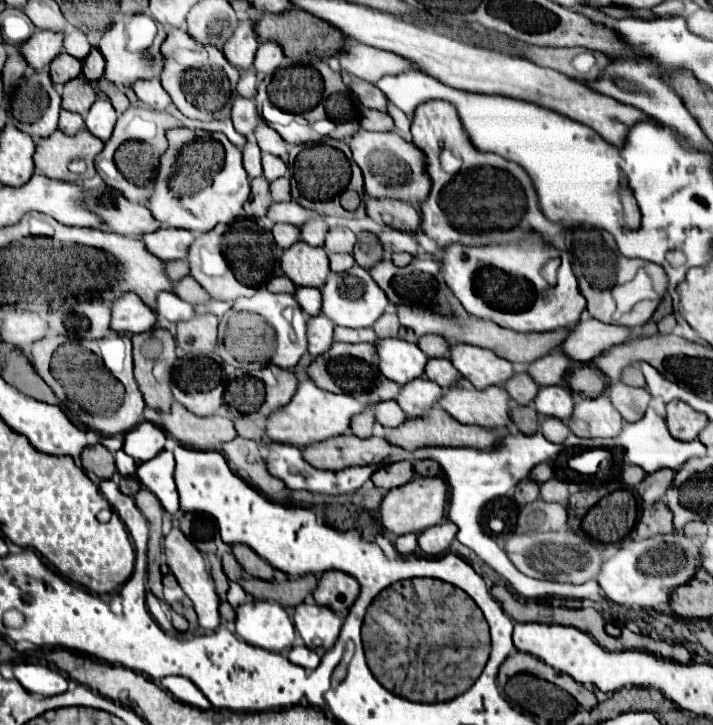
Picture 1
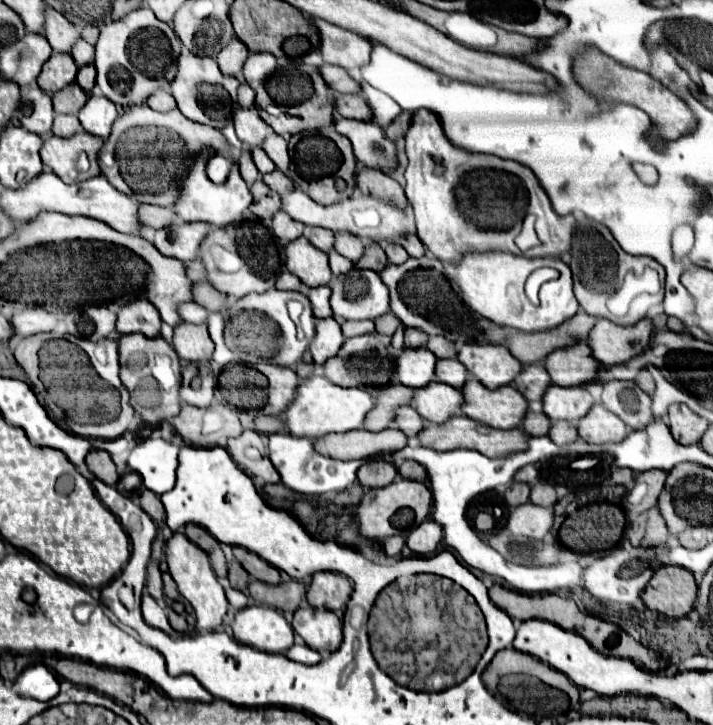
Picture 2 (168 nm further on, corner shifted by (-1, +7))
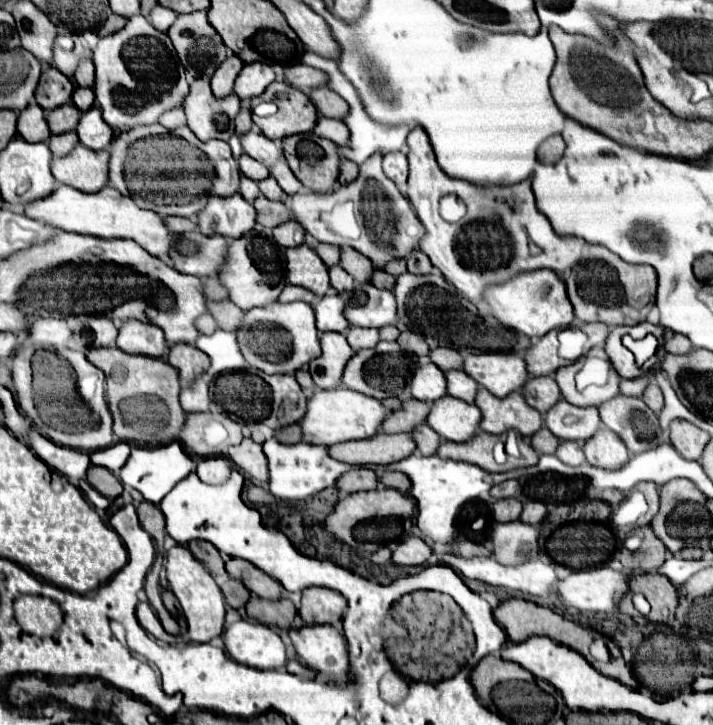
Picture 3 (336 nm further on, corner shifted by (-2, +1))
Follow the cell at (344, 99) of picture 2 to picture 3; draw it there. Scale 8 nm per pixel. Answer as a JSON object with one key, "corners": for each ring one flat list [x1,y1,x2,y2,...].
{"corners":[[317,88,309,94,309,98,317,106,319,114,327,118,343,120,343,114,347,114,347,102,343,102,343,98,339,98,339,94,329,88]]}

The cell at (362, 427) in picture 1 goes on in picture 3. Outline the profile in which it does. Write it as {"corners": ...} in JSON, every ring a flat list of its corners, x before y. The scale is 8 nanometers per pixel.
{"corners":[[405,400,401,402,401,408,391,412,391,416,383,422,383,432,385,434,395,434,395,432,411,432,413,426,425,422,429,414,429,404,419,402,419,400]]}

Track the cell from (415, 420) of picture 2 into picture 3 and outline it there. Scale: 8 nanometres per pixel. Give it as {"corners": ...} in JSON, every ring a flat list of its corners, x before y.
{"corners":[[423,422,423,426,417,426,417,428,411,432,411,436,413,436,415,444,417,444,417,450,419,450,423,456,435,454,437,446,439,446,439,442,441,442,441,436,439,436,435,430,431,430,425,422]]}

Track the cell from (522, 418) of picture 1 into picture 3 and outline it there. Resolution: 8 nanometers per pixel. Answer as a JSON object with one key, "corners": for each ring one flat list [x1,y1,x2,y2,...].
{"corners":[[543,426,539,434,531,436,531,446,537,454,555,454,555,448,559,446,559,438,555,438,555,434,551,434,551,430]]}

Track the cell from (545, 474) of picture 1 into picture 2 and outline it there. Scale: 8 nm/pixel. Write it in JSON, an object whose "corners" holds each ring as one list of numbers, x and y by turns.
{"corners":[[524,466,524,468,520,468,518,472,516,472,516,476,514,476,514,480,516,482,532,482,532,480,536,480,538,478,538,470,534,468,534,466]]}

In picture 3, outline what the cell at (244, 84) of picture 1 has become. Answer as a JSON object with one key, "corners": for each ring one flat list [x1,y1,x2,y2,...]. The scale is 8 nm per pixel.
{"corners":[[243,106,241,108,241,112,239,112,239,116,237,116,237,120,235,120,235,132,237,134,245,134,247,130,251,130,253,128,253,120,251,120,251,110,247,108,247,106]]}

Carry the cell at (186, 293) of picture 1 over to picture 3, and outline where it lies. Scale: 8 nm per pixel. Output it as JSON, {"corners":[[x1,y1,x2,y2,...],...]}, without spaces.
{"corners":[[231,300,223,302,207,302,207,310,215,318,217,326,223,330,237,330,241,326,241,308,237,308]]}

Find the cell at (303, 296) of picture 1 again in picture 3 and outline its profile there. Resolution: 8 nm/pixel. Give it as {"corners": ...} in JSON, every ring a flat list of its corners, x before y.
{"corners":[[337,294,319,298,319,302,313,306,315,318,317,318,317,328,321,332,327,332,327,330,345,332,349,328,349,322,343,316,343,308,345,308,345,302]]}

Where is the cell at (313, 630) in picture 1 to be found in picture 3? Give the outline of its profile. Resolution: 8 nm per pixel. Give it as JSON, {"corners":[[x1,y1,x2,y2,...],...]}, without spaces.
{"corners":[[305,624,289,630,299,658,317,672,341,682,349,676,345,636,331,624]]}

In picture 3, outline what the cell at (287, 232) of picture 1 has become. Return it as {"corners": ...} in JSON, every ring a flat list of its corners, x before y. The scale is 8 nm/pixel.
{"corners":[[289,220,289,222,283,222,283,224,273,228,273,238,275,238,275,242,279,246,285,246,285,248,297,246,297,238,295,238,297,230,301,230,301,226,297,222]]}

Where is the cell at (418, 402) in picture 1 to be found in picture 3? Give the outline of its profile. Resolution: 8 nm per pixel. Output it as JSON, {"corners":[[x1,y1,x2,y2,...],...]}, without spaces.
{"corners":[[449,394,439,398,439,402,431,402,431,414,427,416,427,424,445,440,465,442,479,430,481,412,475,404,459,402,459,398,451,398]]}

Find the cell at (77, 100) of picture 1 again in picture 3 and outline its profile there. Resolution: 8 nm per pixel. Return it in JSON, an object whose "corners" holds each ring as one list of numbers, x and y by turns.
{"corners":[[71,102,47,112,47,122,49,122,49,128,53,134,75,130,79,118,81,118,81,110,77,110,77,106]]}

